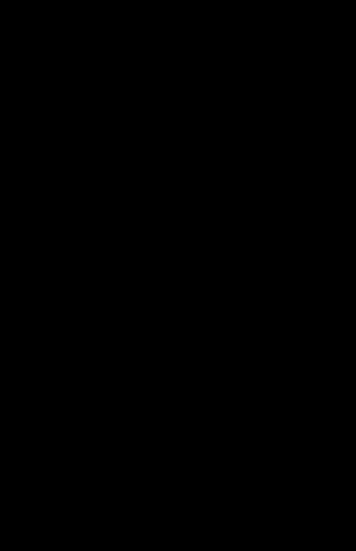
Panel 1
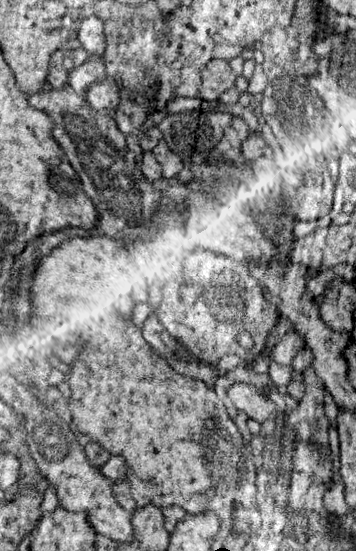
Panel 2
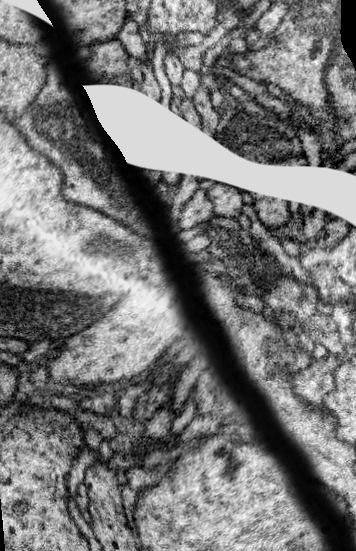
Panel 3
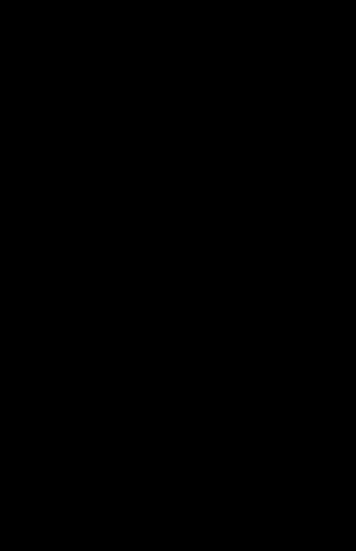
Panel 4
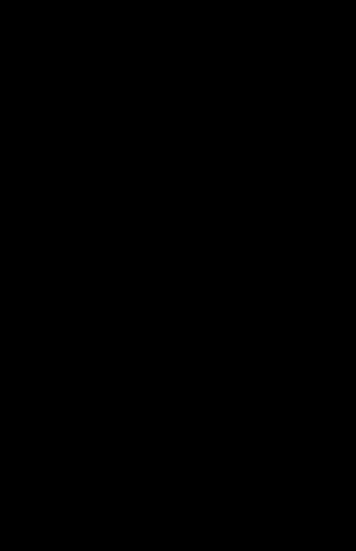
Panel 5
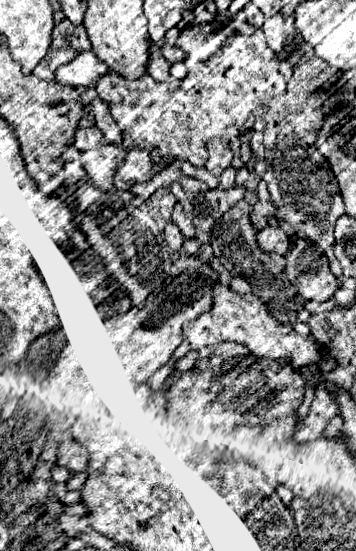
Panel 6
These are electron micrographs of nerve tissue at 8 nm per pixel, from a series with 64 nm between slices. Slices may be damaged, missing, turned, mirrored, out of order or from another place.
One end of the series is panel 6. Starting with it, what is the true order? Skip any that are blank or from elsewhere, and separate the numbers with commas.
6, 2, 3

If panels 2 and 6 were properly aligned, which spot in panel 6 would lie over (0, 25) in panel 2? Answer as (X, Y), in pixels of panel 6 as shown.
(6, 113)

